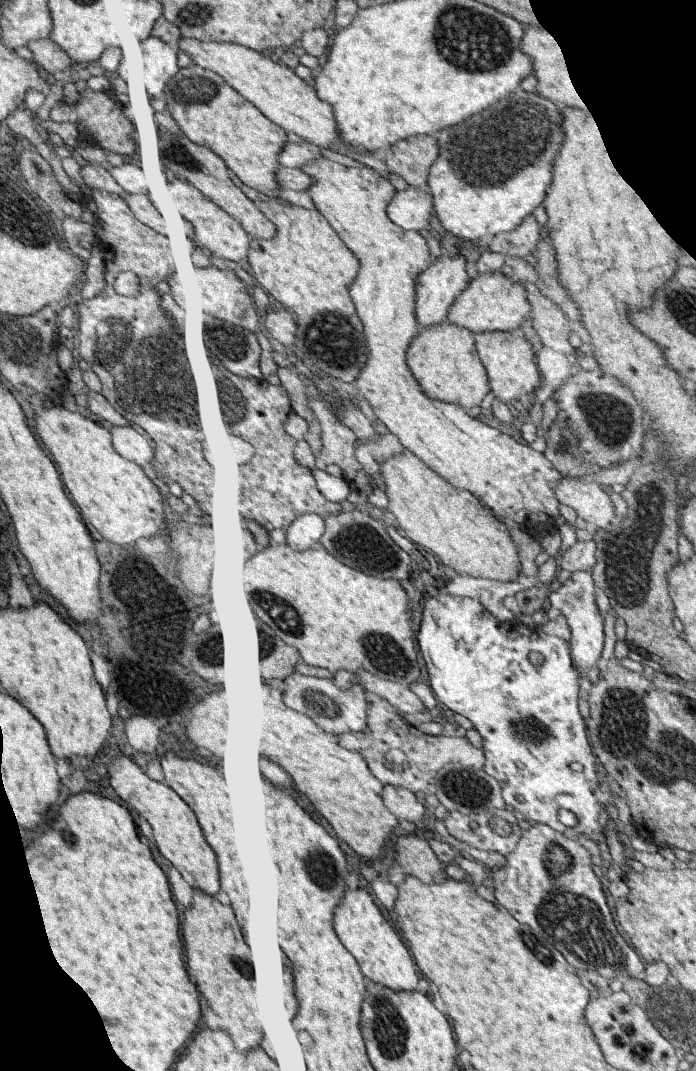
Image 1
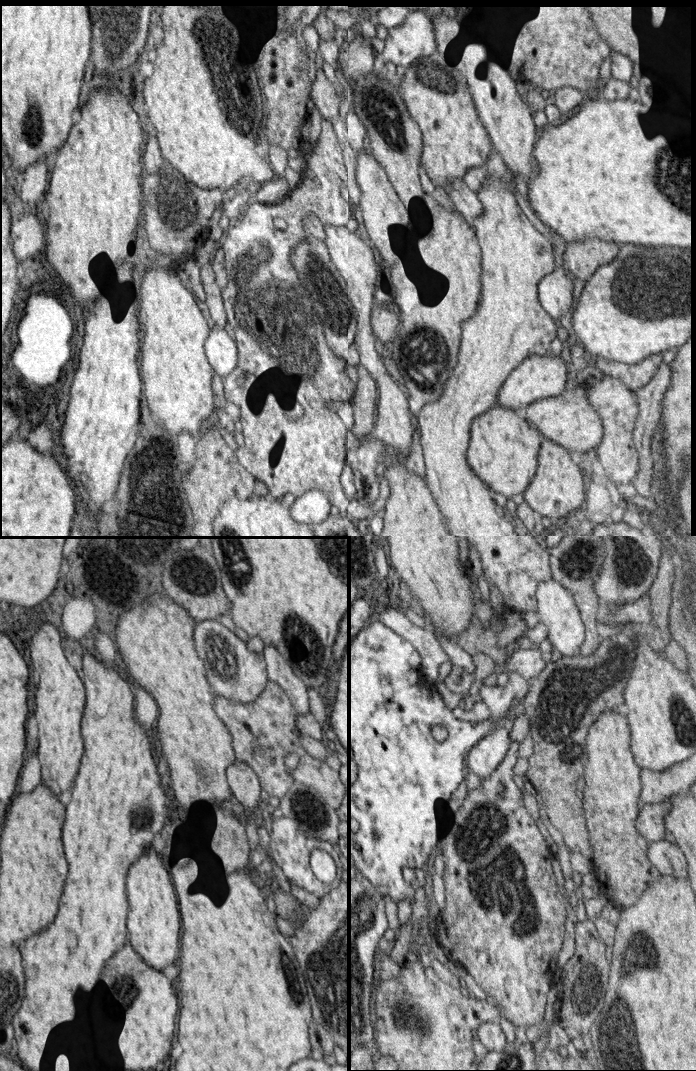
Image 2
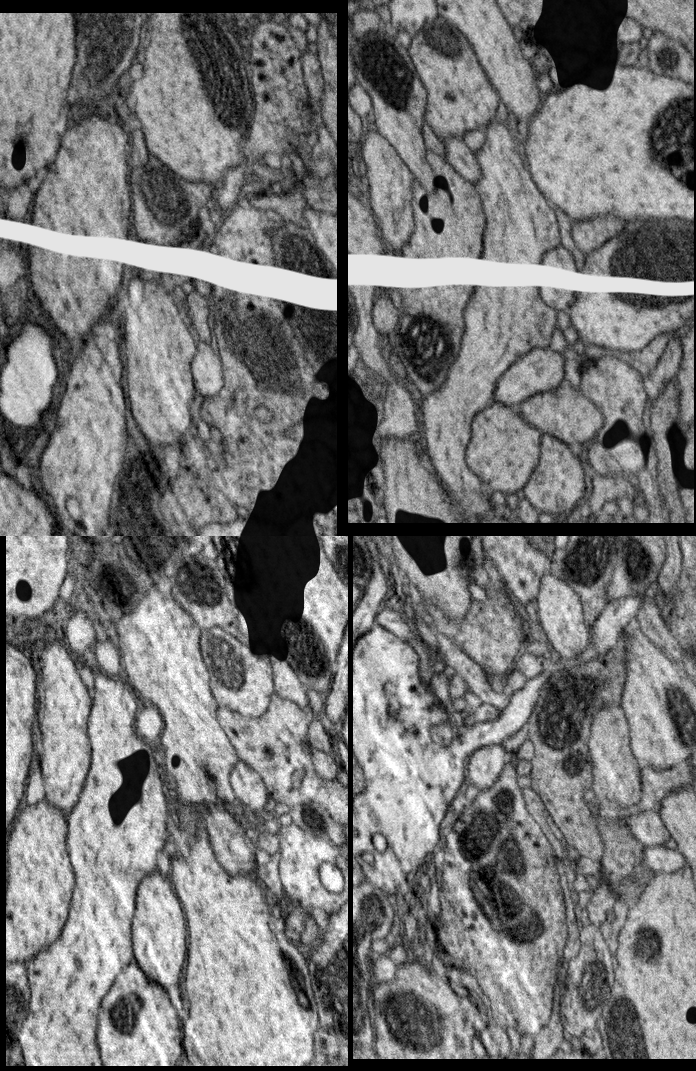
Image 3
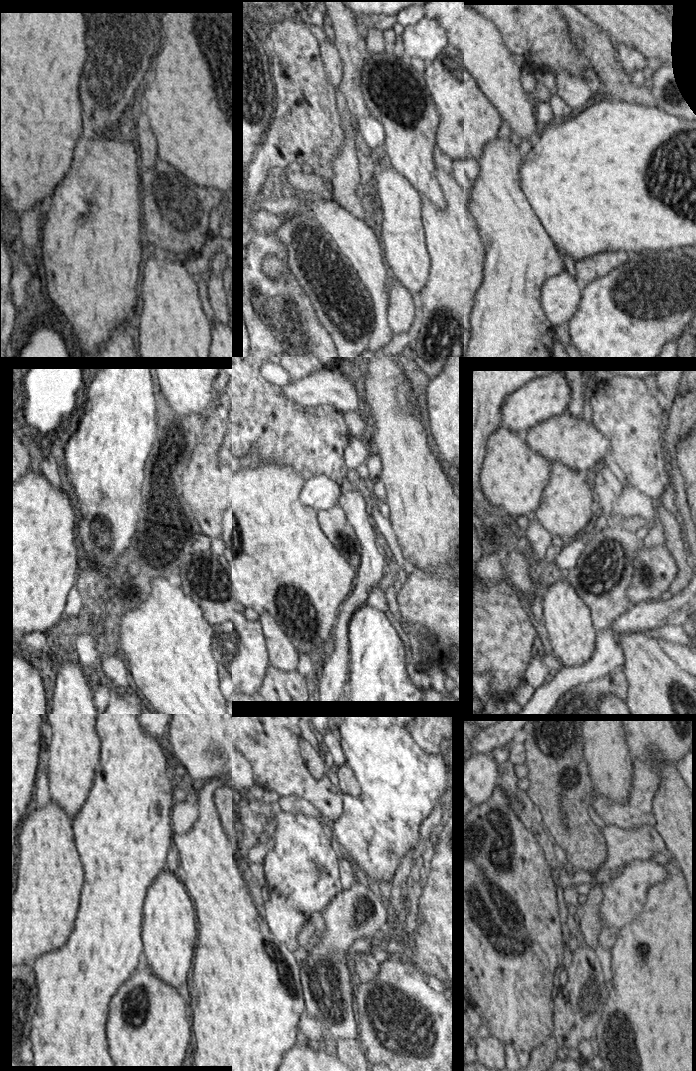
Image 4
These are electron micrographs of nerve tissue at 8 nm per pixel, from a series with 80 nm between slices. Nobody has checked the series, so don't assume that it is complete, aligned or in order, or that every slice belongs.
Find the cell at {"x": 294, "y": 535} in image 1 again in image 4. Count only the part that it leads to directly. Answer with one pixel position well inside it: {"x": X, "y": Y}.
{"x": 322, "y": 493}

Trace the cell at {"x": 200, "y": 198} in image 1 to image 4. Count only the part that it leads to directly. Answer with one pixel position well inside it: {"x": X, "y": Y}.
{"x": 403, "y": 240}

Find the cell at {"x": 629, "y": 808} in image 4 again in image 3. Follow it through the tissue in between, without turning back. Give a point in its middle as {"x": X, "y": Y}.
{"x": 656, "y": 784}

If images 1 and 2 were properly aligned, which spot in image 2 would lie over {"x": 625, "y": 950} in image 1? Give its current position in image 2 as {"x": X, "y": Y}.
{"x": 367, "y": 1029}

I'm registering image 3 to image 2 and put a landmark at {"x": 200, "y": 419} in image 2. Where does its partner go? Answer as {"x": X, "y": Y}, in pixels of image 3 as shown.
{"x": 185, "y": 444}

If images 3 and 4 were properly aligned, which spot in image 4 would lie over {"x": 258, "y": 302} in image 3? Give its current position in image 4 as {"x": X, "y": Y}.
{"x": 283, "y": 277}

